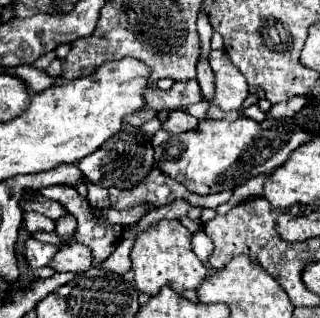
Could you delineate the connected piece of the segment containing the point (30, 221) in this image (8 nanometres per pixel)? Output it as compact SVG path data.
M28 212L22 216L22 226L28 230L28 234L34 234L34 232L54 232L56 224L54 220L46 218L44 214L38 214L38 212Z

